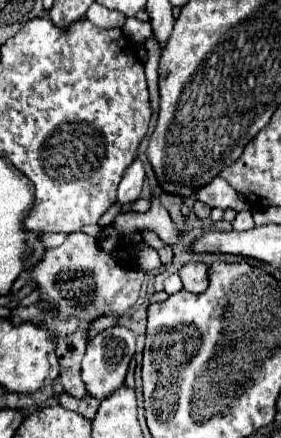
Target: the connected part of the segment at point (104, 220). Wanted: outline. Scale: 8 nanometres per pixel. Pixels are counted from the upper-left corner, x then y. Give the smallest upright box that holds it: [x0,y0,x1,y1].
[98,203,122,228]

